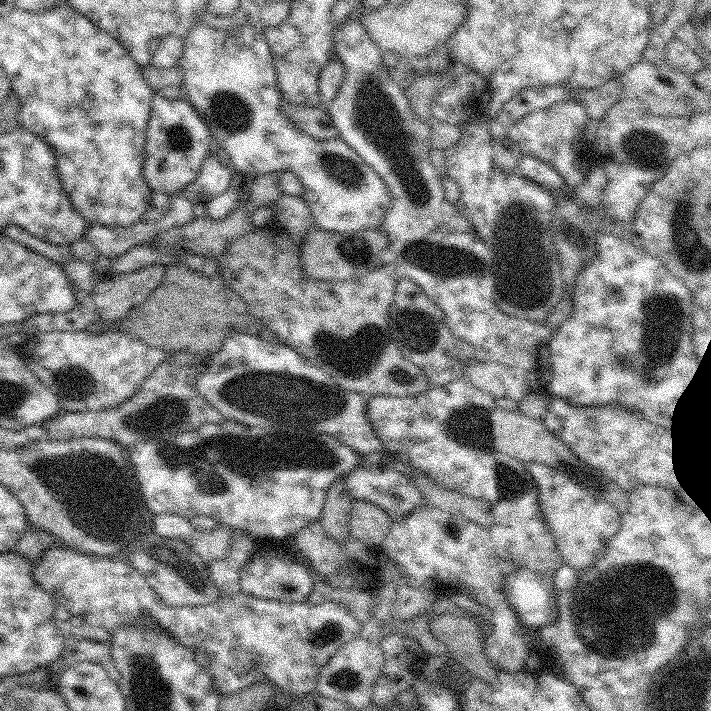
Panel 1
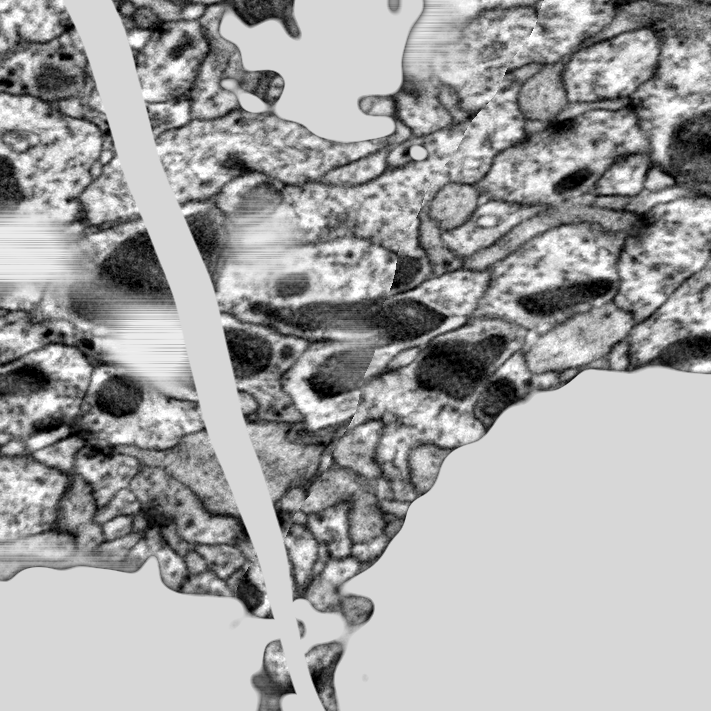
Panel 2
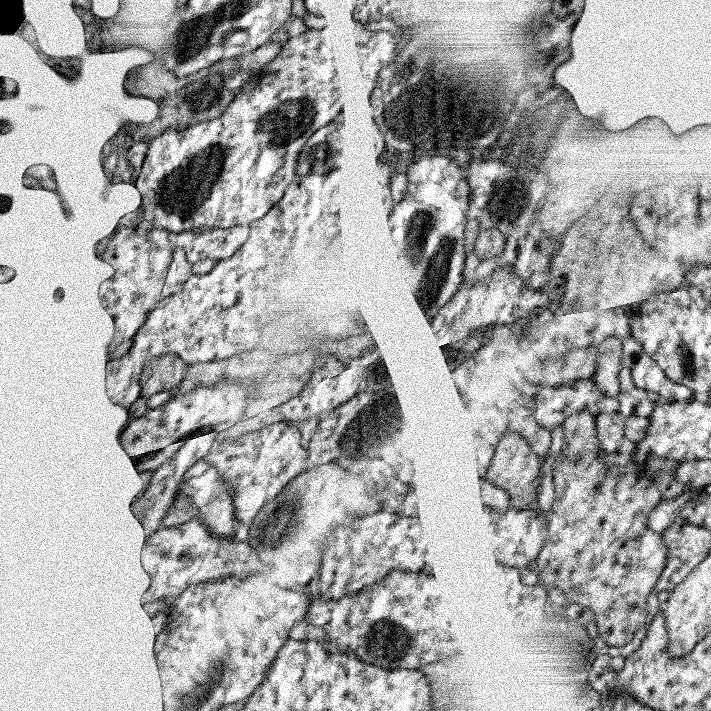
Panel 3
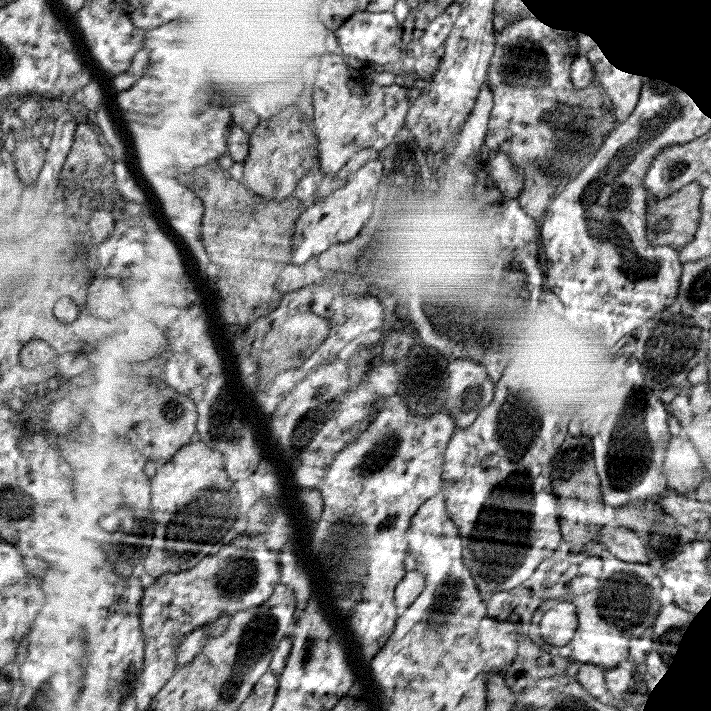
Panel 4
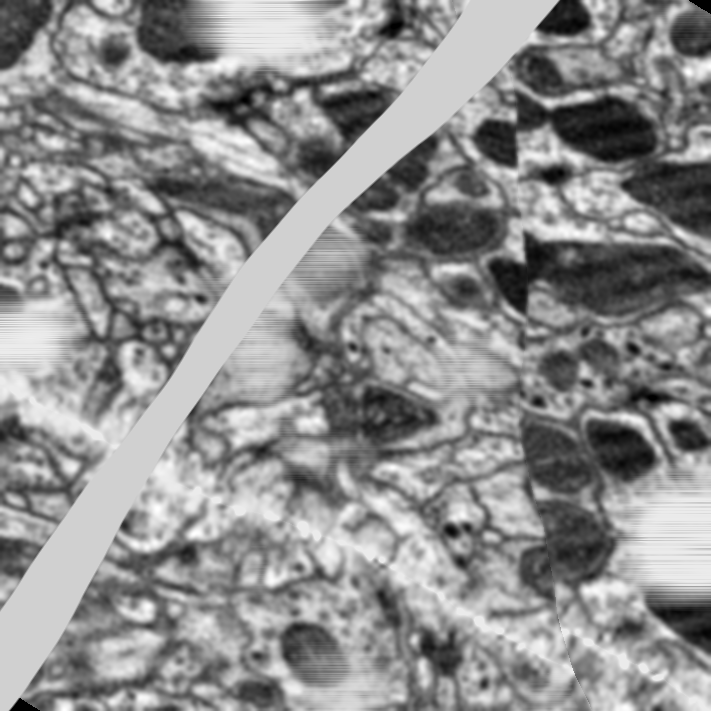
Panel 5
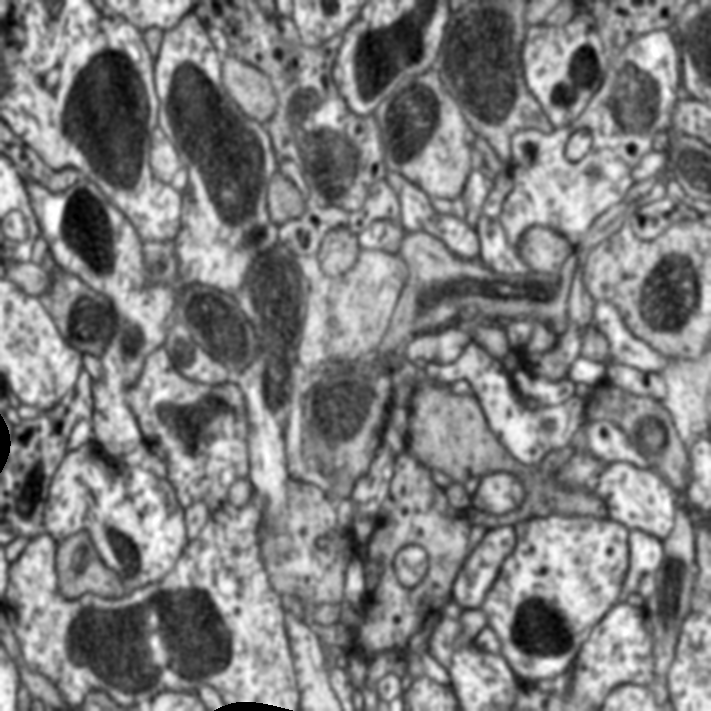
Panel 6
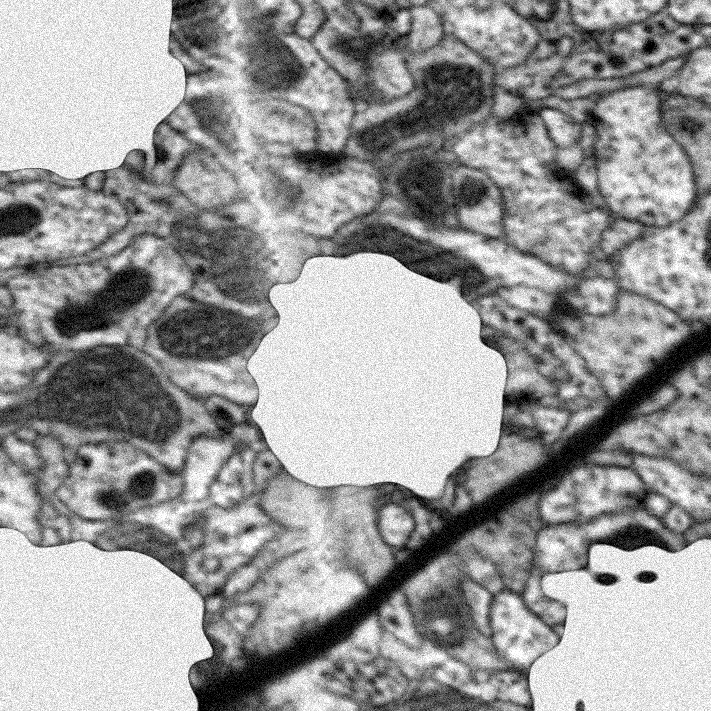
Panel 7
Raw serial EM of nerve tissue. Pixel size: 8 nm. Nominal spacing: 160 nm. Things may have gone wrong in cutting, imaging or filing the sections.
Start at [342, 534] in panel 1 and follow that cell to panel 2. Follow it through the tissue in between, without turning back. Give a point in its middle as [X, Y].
[442, 260]

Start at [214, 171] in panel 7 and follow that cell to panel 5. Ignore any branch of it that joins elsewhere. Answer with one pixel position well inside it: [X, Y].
[672, 325]

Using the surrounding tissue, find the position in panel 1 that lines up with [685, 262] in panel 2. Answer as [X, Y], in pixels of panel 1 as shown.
[598, 506]

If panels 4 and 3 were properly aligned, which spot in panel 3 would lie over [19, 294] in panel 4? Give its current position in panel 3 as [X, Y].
[623, 528]

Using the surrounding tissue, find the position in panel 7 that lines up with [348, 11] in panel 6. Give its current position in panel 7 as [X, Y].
[98, 244]

